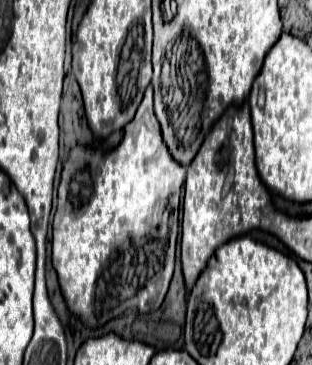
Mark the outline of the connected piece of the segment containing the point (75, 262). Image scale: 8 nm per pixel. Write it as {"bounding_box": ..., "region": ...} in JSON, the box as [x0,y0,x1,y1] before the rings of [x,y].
{"bounding_box":[51,85,185,329],"region":[[[151,85],[147,87],[147,93],[137,109],[135,119],[125,127],[125,135],[123,141],[119,143],[117,149],[109,151],[105,157],[101,155],[101,151],[93,151],[89,147],[73,147],[69,159],[63,163],[63,173],[61,173],[61,185],[59,185],[59,203],[57,203],[57,211],[53,217],[53,239],[51,239],[51,263],[53,269],[57,271],[57,279],[59,279],[59,287],[63,293],[63,299],[67,303],[67,309],[73,317],[79,317],[79,321],[89,327],[89,329],[99,329],[103,327],[107,321],[117,319],[119,315],[123,315],[127,309],[137,309],[139,313],[149,313],[161,307],[167,289],[169,289],[169,281],[173,277],[173,265],[175,265],[175,243],[177,243],[177,207],[179,207],[179,195],[181,195],[181,187],[185,183],[185,169],[179,167],[179,163],[167,153],[167,147],[163,145],[163,137],[159,133],[159,123],[155,121],[155,113],[153,113],[153,89]]]}

